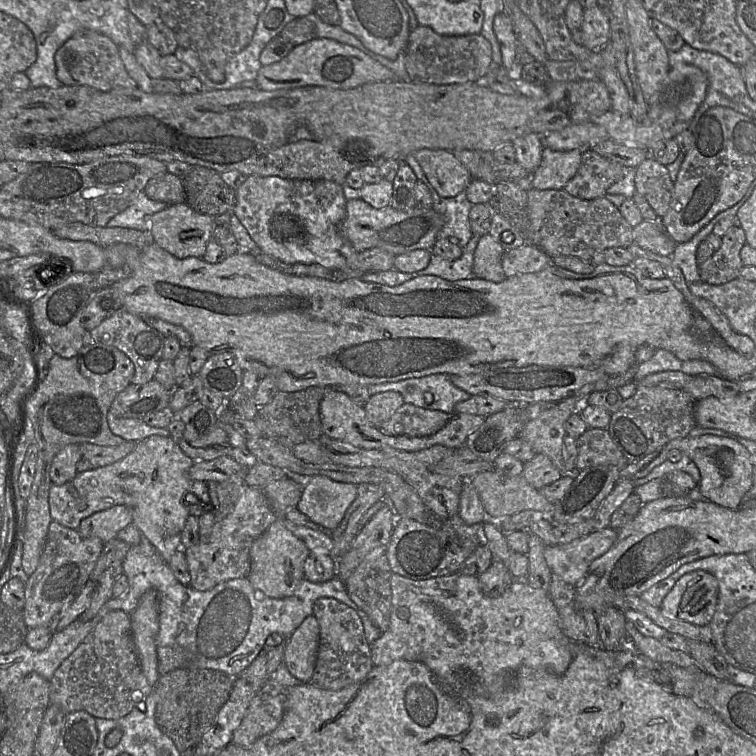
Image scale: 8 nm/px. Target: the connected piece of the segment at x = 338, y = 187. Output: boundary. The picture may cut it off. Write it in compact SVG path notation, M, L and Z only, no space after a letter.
M250 175L243 177L235 188L233 213L250 237L265 253L286 264L320 264L328 269L343 270L348 259L357 252L343 235L341 226L346 216L344 184L326 179L288 179L278 176Z

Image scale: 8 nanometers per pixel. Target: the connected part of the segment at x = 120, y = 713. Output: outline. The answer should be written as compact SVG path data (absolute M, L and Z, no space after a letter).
M113 610L108 612L100 620L100 622L88 634L88 636L57 668L52 679L50 680L49 704L59 706L66 714L75 711L86 711L95 718L118 719L127 715L136 706L140 706L140 708L143 707L145 704L143 703L139 705L139 703L141 703L141 701L144 701L152 691L153 687L149 684L146 676L144 675L141 669L138 655L136 652L136 648L131 633L130 614L124 612L123 610Z

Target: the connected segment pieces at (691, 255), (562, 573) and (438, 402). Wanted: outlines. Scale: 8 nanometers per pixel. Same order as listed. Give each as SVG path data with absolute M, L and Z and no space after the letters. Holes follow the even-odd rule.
M749 187L742 199L735 205L718 213L706 226L704 226L692 239L683 243L676 243L671 258L680 268L687 283L700 281L699 267L696 260L696 252L699 244L712 232L714 225L723 218L735 220L740 206L748 199L754 187Z
M611 527L591 531L569 543L546 547L544 558L554 574L576 588L586 577L592 561L605 554L616 540L617 531Z
M431 374L397 382L373 384L367 388L370 395L388 391L398 392L406 403L445 413L455 412L457 403L471 397L468 392L455 386L447 374ZM409 386L413 386L414 391L408 391Z

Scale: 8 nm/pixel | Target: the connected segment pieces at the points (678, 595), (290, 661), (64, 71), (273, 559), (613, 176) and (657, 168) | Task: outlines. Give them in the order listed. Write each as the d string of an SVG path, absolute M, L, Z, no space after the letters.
M707 571L681 576L660 606L662 614L697 626L710 623L718 603L718 581Z
M312 615L306 617L285 645L282 663L301 683L311 680L319 647L319 623Z
M93 30L75 33L56 51L54 60L56 76L64 86L89 86L103 92L137 87L125 69L118 46L106 35Z
M278 519L258 537L250 548L250 571L247 576L251 585L267 597L280 599L293 595L304 577L304 564L310 551L303 541L294 536Z
M591 149L585 150L581 154L580 166L576 174L563 189L582 200L603 197L610 186L623 178L625 168L620 163L609 160Z
M649 156L635 168L635 189L643 196L659 218L671 202L673 181L665 165Z

